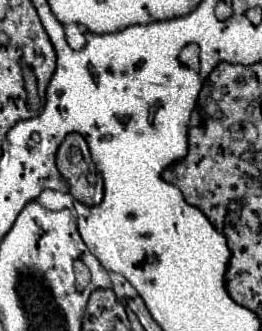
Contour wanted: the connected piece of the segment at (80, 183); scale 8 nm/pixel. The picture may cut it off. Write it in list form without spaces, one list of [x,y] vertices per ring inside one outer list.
[[[68,134],[58,148],[56,166],[66,180],[74,200],[94,206],[102,200],[102,176],[90,158],[86,140],[80,134]]]

